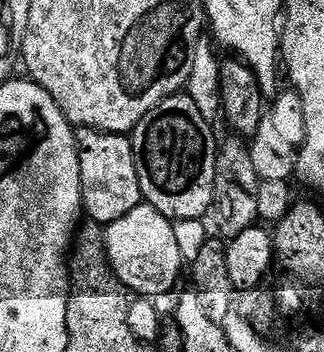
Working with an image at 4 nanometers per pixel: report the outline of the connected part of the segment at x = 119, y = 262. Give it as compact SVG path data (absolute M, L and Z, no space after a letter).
M145 202L130 209L126 217L107 224L104 244L108 247L108 263L129 292L140 297L153 297L176 287L182 260L173 224L173 220Z

